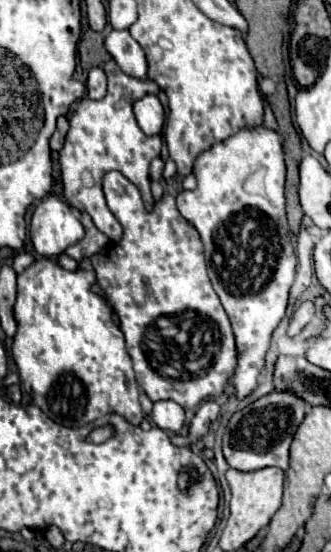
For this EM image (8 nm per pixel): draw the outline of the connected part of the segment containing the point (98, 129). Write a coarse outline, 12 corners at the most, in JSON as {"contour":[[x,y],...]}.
{"contour":[[109,60],[107,96],[81,100],[59,152],[63,194],[119,240],[101,178],[119,170],[153,208],[145,136],[133,100],[153,80]]}

